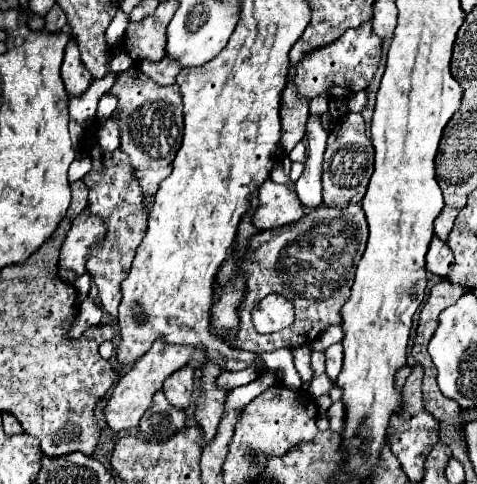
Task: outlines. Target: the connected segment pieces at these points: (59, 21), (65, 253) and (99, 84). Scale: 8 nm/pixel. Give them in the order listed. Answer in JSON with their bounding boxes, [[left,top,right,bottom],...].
[[45,5,65,31],[59,209,105,275],[69,73,117,129]]

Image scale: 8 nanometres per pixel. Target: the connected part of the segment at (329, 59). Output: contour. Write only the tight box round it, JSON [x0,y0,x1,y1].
[293,21,383,101]

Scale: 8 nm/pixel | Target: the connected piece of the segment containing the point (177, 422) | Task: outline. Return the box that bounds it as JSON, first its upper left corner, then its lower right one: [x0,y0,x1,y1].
[139,391,185,441]

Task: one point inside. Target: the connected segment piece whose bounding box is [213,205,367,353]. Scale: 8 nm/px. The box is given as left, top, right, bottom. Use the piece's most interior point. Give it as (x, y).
(312, 262)

